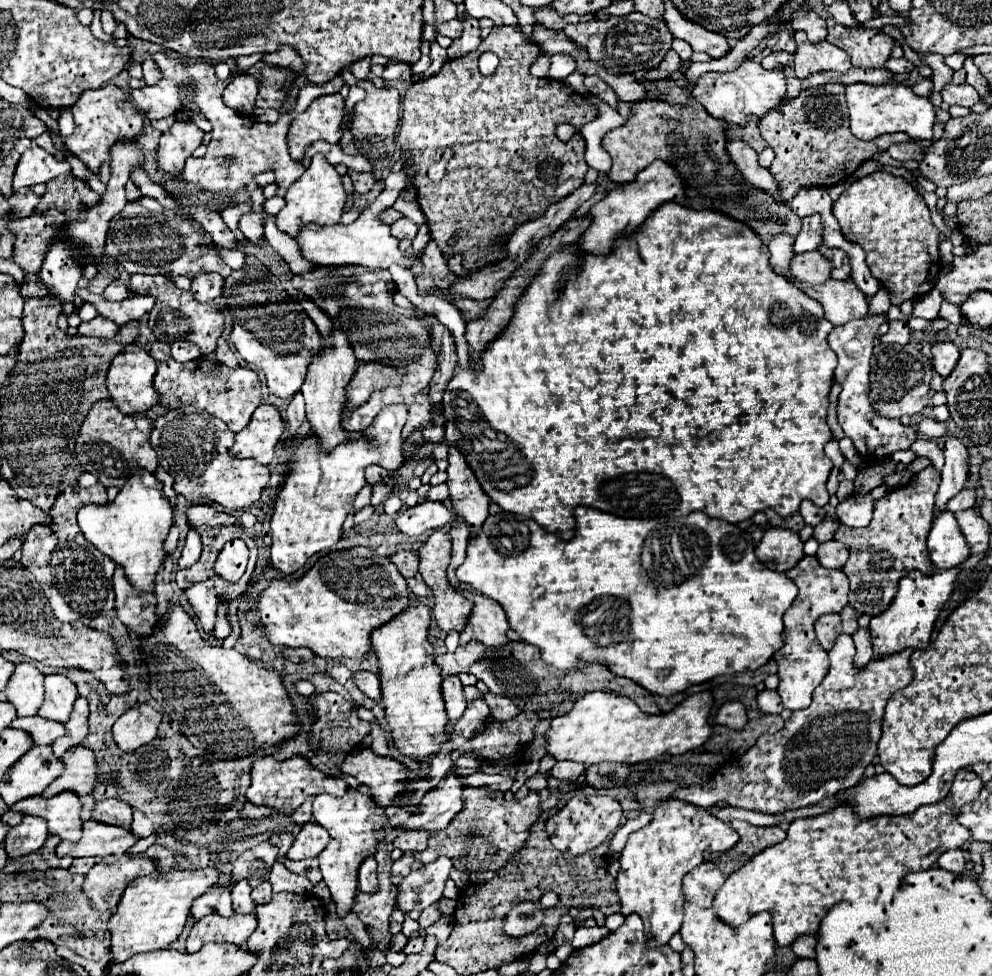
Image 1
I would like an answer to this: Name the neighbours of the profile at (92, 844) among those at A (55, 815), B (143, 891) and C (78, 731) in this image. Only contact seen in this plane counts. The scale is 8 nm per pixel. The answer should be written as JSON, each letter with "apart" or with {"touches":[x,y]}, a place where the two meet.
{"A":{"touches":[80,836]},"B":"apart","C":"apart"}

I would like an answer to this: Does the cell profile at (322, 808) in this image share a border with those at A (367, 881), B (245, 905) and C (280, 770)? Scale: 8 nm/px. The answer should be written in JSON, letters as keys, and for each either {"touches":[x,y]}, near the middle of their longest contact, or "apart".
{"A":{"touches":[358,868]},"B":"apart","C":{"touches":[327,792]}}

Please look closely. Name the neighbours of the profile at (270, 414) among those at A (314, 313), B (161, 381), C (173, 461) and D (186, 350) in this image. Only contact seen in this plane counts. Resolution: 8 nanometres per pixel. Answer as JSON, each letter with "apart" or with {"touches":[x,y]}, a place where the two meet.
{"A":"apart","B":{"touches":[249,421]},"C":{"touches":[233,441]},"D":"apart"}

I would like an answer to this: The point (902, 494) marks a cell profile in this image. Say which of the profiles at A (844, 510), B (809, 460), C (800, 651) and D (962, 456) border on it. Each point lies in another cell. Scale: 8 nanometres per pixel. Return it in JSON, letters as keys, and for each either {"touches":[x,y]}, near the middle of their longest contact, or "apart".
{"A":{"touches":[867,523]},"B":"apart","C":{"touches":[849,585]},"D":{"touches":[937,491]}}

